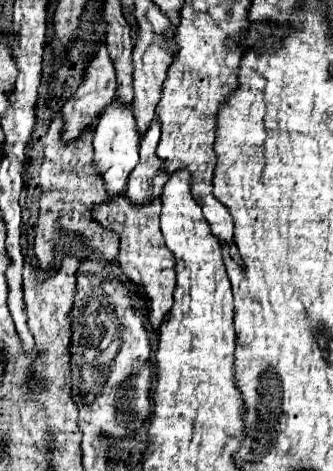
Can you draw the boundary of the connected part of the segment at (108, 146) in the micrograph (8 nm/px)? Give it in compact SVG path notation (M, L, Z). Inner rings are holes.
M117 97L113 103L109 103L99 117L97 129L95 129L95 169L99 175L105 179L105 187L109 195L119 195L125 191L127 175L131 173L131 167L139 161L139 131L137 131L137 121L133 115L133 105L121 103Z

